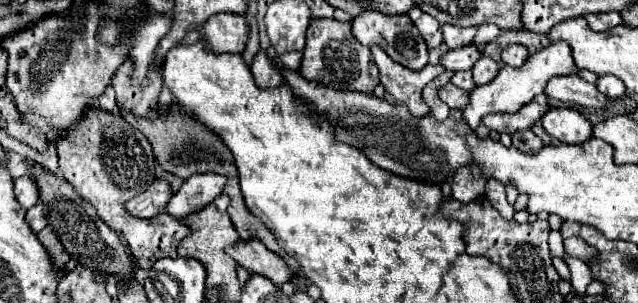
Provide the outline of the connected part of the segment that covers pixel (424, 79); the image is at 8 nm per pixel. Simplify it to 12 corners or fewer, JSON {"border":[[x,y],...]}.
{"border":[[379,47],[371,53],[381,73],[385,99],[407,105],[415,117],[429,115],[421,91],[445,69],[411,71]]}

